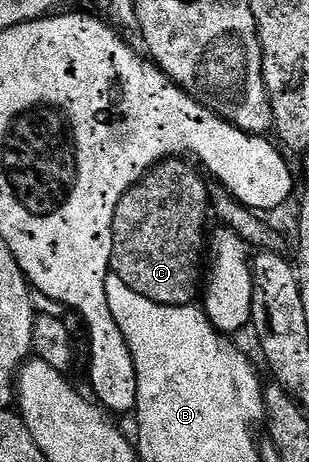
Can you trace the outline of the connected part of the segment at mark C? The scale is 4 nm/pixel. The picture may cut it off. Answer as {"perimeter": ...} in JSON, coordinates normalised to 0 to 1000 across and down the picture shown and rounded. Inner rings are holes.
{"perimeter":[[[557,340],[511,353],[505,361],[492,361],[447,396],[427,400],[421,409],[398,420],[392,435],[379,435],[379,452],[366,461],[366,478],[359,481],[366,548],[359,550],[356,593],[392,600],[392,608],[405,608],[405,617],[417,626],[430,626],[430,634],[456,634],[456,643],[469,643],[482,652],[518,656],[521,660],[547,660],[550,665],[615,665],[647,645],[650,595],[644,604],[644,567],[657,561],[657,543],[663,552],[663,509],[657,517],[657,498],[670,491],[670,465],[676,474],[676,403],[670,405],[667,392],[673,394],[615,351],[595,348],[579,340]]]}

